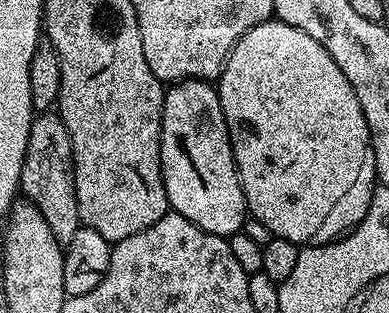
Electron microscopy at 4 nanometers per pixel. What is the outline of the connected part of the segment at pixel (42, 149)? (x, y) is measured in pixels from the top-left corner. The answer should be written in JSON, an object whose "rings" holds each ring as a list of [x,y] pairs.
{"rings":[[[39,113],[32,119],[27,156],[23,162],[19,185],[26,202],[41,209],[41,217],[45,217],[49,229],[53,229],[53,237],[57,237],[57,241],[64,245],[70,243],[81,224],[77,209],[73,145],[58,114]]]}

